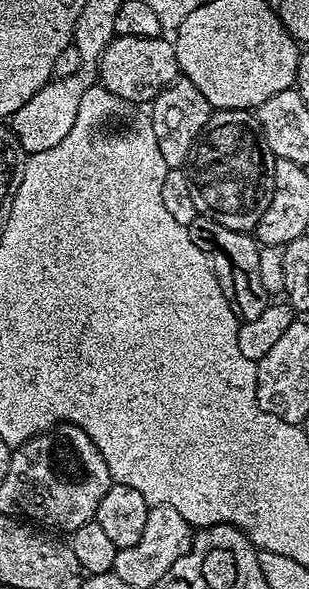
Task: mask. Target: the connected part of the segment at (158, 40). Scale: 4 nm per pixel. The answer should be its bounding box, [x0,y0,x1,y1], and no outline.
[98,35,181,106]

